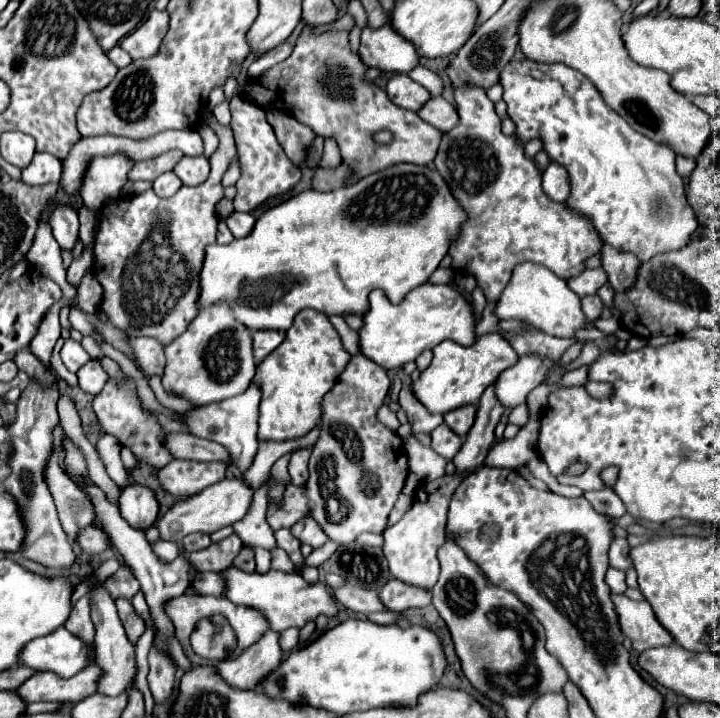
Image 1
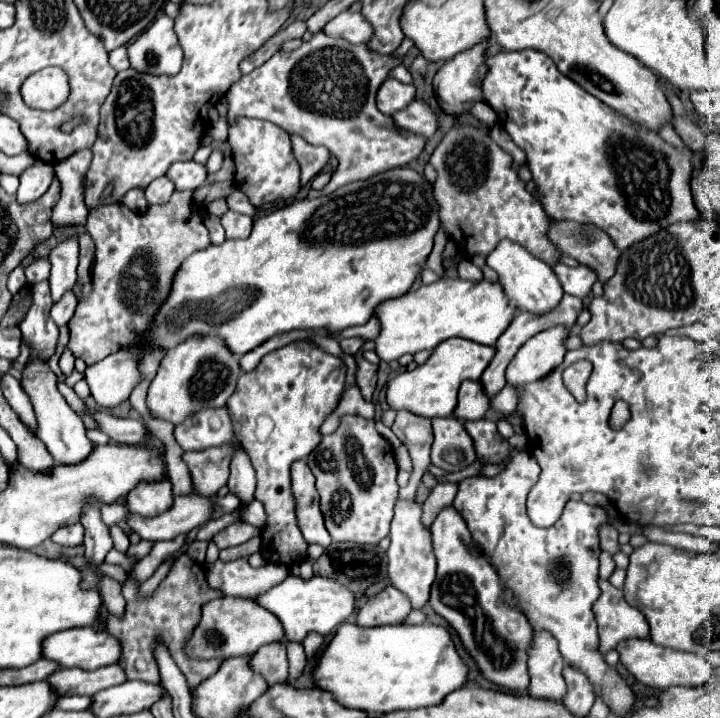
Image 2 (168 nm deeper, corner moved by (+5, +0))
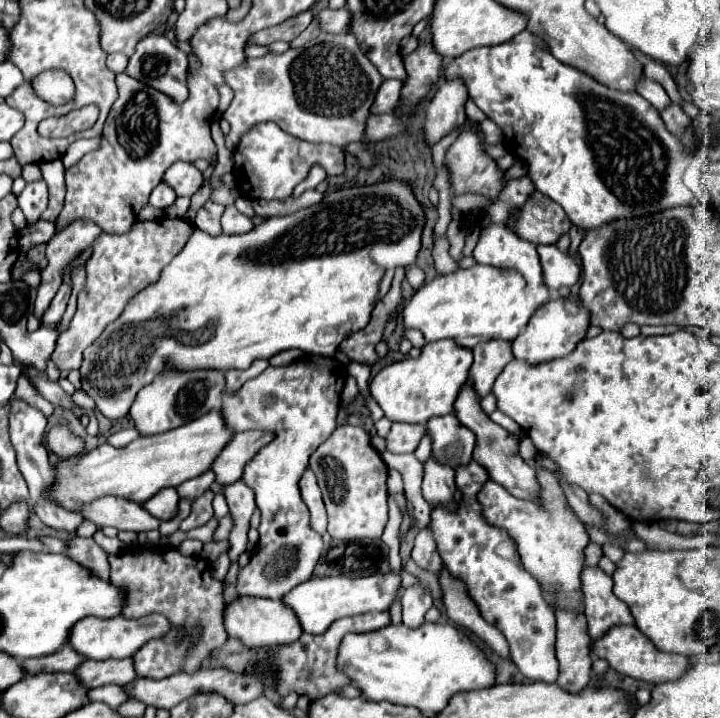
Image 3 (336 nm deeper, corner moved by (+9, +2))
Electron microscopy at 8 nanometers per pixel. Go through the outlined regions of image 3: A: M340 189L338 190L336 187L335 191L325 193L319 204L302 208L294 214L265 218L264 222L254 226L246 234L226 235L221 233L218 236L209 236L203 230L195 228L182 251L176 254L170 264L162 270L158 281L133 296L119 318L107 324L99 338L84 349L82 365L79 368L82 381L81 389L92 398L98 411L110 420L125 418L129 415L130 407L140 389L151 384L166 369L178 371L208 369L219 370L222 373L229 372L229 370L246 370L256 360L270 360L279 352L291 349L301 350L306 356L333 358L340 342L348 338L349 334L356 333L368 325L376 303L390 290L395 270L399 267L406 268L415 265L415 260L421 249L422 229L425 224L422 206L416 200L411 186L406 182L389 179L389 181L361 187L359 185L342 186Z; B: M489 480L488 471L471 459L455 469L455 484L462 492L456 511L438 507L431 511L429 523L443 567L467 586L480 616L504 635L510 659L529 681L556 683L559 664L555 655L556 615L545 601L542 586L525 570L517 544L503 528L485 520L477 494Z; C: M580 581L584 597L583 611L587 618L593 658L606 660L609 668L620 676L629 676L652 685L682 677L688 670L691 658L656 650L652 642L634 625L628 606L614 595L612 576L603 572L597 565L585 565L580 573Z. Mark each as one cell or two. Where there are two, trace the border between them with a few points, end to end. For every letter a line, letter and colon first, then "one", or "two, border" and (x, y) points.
A: one
B: one
C: two, border (633, 625), (629, 623), (613, 625), (591, 643)

